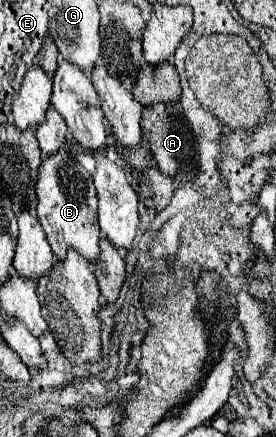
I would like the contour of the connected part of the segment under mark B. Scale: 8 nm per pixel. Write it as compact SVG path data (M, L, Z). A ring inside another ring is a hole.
M64 149L52 157L46 157L40 165L36 195L38 219L56 259L64 261L68 249L74 249L94 263L96 257L100 257L100 225L96 219L98 199L92 177L86 173L86 169Z

